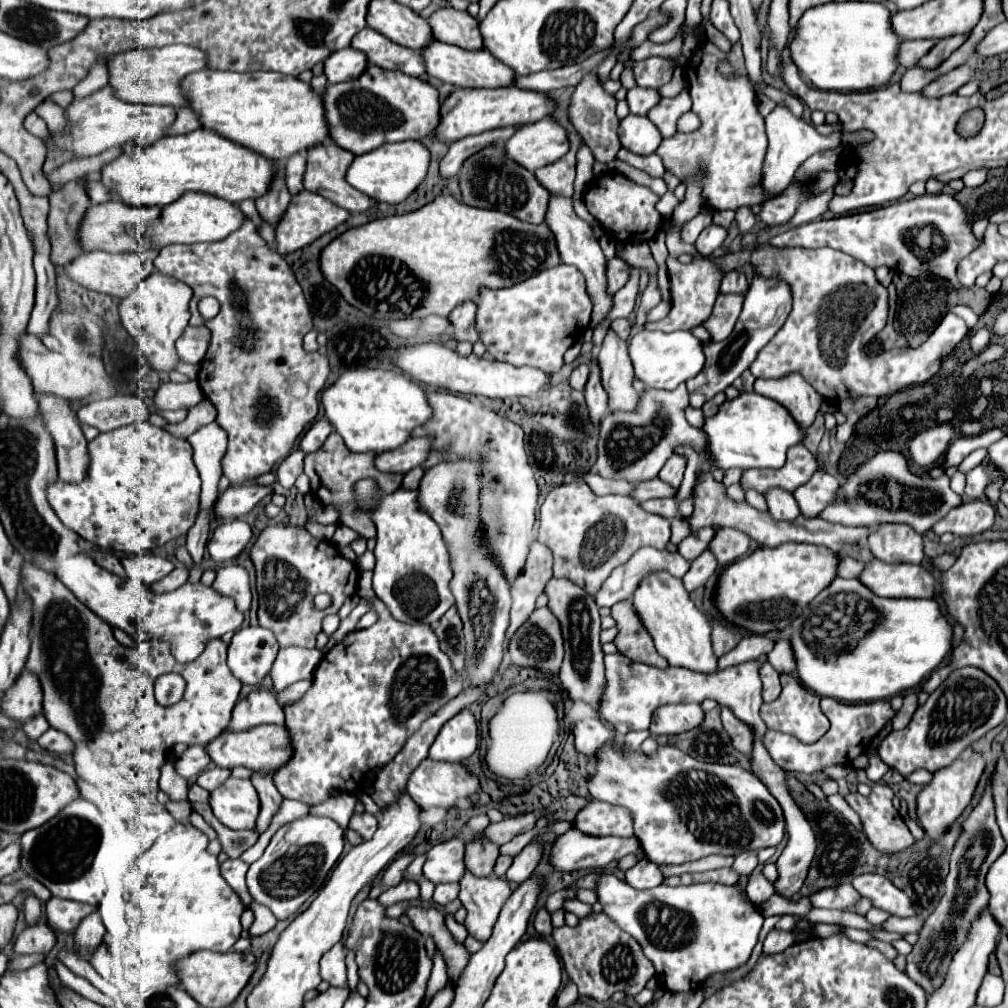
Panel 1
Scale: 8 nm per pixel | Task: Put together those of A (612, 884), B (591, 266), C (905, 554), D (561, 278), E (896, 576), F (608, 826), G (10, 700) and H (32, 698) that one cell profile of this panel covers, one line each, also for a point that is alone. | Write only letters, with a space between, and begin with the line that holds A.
A
B
C
D
E
F
G H

